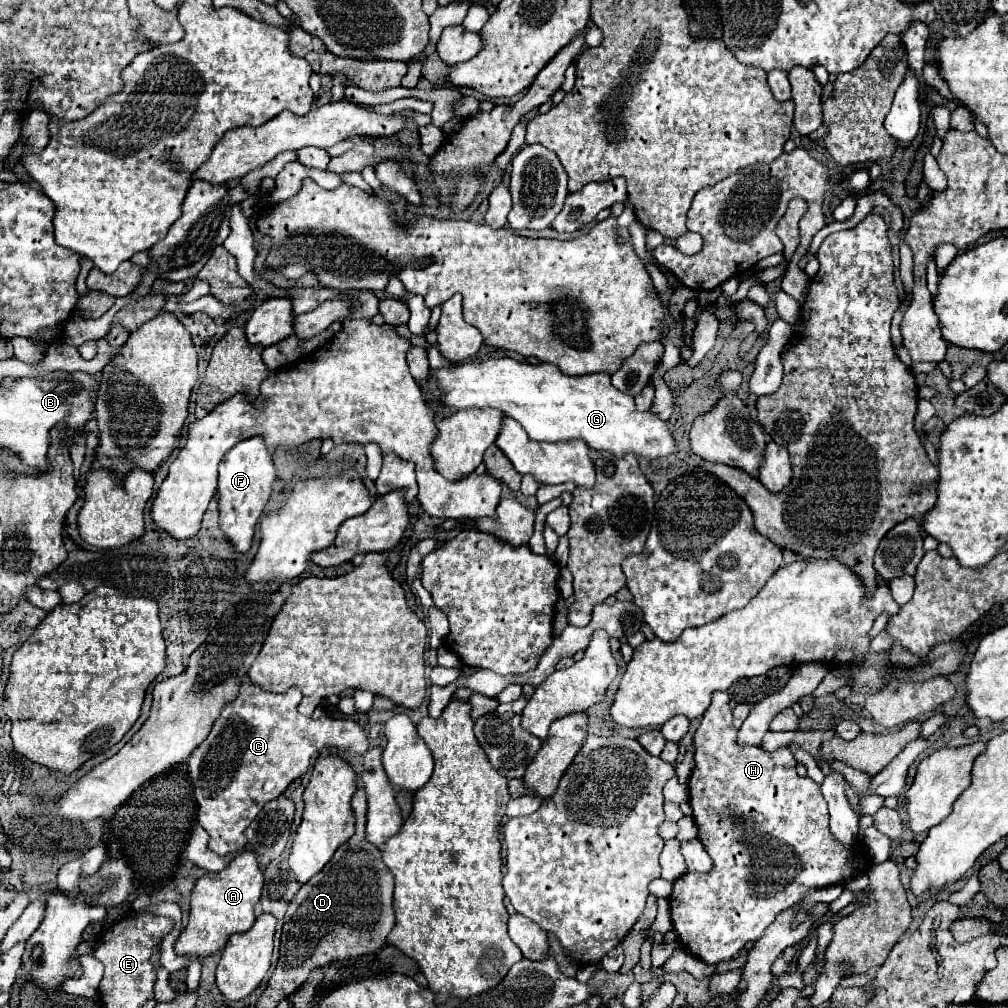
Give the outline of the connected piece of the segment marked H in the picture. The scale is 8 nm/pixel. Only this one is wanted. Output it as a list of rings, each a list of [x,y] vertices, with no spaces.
[[[717,691],[713,693],[713,701],[709,705],[709,709],[705,711],[699,729],[695,731],[695,767],[693,773],[689,777],[689,805],[693,809],[693,819],[695,825],[699,829],[697,839],[703,843],[705,851],[709,853],[709,857],[713,859],[713,867],[707,873],[685,873],[681,875],[675,883],[673,883],[673,893],[671,893],[671,919],[673,919],[673,929],[677,931],[679,941],[683,943],[685,951],[689,951],[691,955],[699,957],[703,963],[707,965],[717,965],[723,959],[733,959],[749,941],[757,941],[765,929],[775,921],[777,913],[799,903],[805,895],[809,895],[815,889],[823,889],[823,887],[831,887],[831,885],[839,885],[845,881],[851,881],[863,873],[867,873],[869,865],[871,865],[871,855],[865,849],[865,845],[857,839],[851,845],[843,845],[835,839],[835,835],[829,829],[829,811],[827,811],[827,803],[821,795],[821,787],[819,783],[815,783],[809,777],[799,777],[795,773],[795,759],[791,755],[791,751],[787,747],[781,747],[773,753],[761,749],[761,747],[741,747],[737,743],[737,729],[733,727],[733,715],[729,709],[729,695],[725,691]]]

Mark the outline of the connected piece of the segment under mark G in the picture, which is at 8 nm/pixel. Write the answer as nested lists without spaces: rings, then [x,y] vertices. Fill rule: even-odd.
[[[511,357],[503,359],[487,359],[487,361],[469,361],[461,365],[453,365],[447,369],[431,371],[431,377],[437,381],[437,389],[441,393],[441,403],[449,409],[499,409],[513,417],[533,441],[547,441],[547,443],[563,443],[581,439],[595,451],[613,453],[617,457],[625,457],[633,453],[635,457],[645,459],[661,459],[675,453],[675,435],[669,431],[669,421],[663,421],[653,411],[637,411],[635,401],[631,395],[615,389],[611,385],[609,375],[593,373],[583,377],[569,377],[559,371],[559,367],[541,363],[517,363]]]

